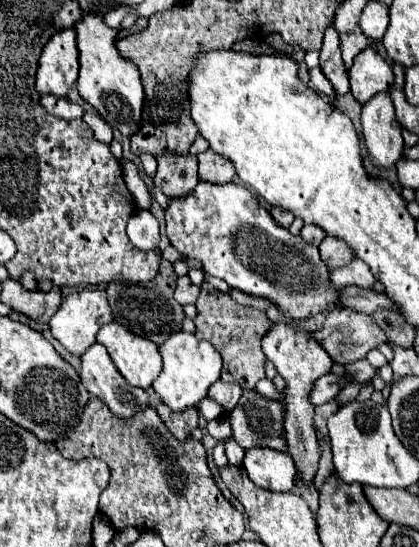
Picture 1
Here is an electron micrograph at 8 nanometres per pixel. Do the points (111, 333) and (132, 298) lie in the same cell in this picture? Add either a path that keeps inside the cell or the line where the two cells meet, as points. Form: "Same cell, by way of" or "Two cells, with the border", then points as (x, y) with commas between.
Two cells, with the border (114, 321), (124, 326), (124, 328), (131, 330), (134, 334), (152, 340), (159, 347)

